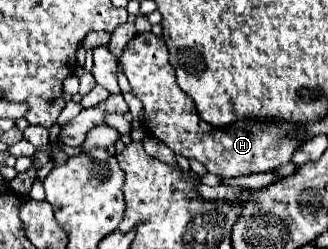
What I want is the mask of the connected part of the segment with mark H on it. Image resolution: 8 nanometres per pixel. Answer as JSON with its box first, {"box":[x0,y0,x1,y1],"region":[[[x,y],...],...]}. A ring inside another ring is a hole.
{"box":[121,33,305,177],"region":[[[153,33],[135,35],[125,45],[121,53],[121,69],[133,87],[133,95],[137,95],[143,103],[143,125],[149,127],[149,131],[159,141],[169,145],[175,155],[201,161],[209,173],[221,177],[241,177],[259,171],[275,171],[281,165],[289,163],[293,151],[301,147],[301,143],[305,143],[305,139],[297,137],[301,127],[285,121],[275,123],[259,119],[239,119],[227,129],[205,123],[197,115],[193,99],[185,91],[181,91],[175,81],[175,71],[169,63],[165,41],[161,37],[155,37]]]}

